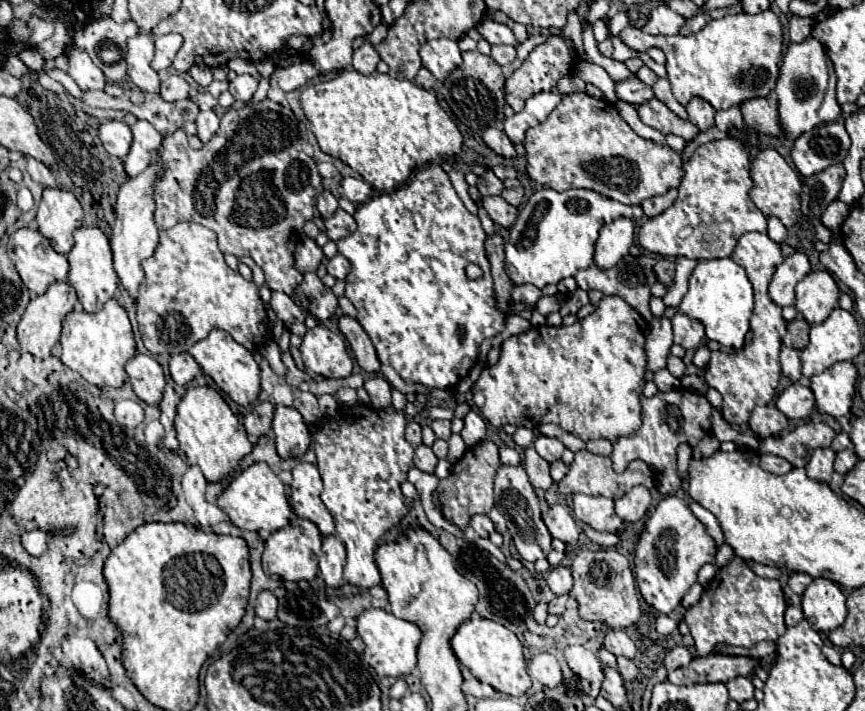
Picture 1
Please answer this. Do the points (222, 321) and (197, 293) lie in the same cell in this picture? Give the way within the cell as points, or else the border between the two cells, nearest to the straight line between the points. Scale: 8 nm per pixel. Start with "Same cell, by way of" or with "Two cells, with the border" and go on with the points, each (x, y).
Same cell, by way of (214, 312)

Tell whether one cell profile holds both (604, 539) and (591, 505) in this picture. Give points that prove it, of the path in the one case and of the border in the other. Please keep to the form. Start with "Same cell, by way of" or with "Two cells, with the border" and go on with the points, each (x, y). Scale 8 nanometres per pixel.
Two cells, with the border (576, 520), (586, 523), (595, 531), (618, 534)

